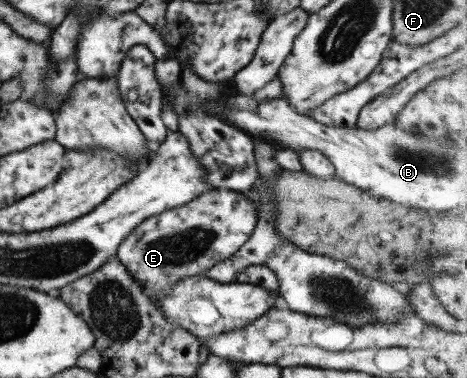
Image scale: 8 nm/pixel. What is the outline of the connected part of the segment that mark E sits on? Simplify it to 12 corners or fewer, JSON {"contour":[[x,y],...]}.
{"contour":[[212,188],[140,222],[114,257],[156,296],[250,238],[256,206]]}

